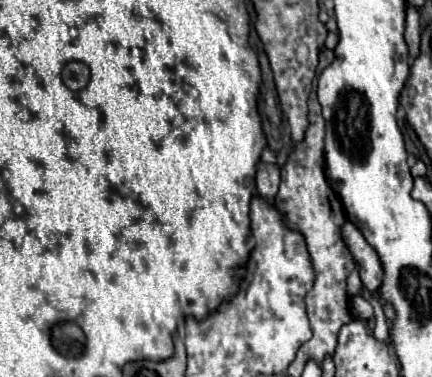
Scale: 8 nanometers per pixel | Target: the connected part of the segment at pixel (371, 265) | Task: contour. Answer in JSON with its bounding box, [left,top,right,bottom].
[342,222,384,296]

